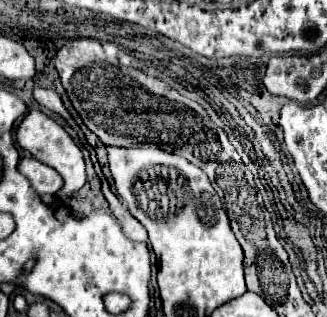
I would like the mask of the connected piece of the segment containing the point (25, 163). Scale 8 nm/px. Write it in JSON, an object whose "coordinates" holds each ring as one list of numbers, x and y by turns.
{"coordinates":[[28,156,20,160,20,172,30,180,32,188,40,196,44,196,44,194,54,196,64,184,62,176,56,170,52,170,50,166,44,166,42,162,38,162,34,158,28,158]]}

